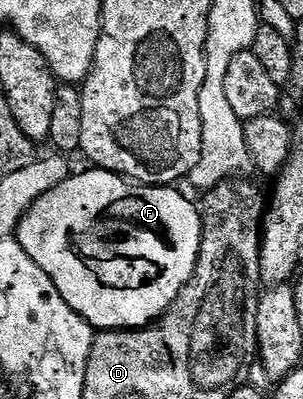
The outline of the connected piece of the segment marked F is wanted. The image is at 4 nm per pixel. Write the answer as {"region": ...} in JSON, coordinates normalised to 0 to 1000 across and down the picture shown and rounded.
{"region":[[[284,424],[264,436],[238,434],[201,461],[188,461],[188,471],[175,471],[175,481],[149,481],[149,491],[135,491],[135,501],[109,509],[96,531],[83,531],[83,541],[63,556],[56,579],[63,609],[69,622],[83,622],[83,632],[96,632],[96,642],[109,642],[109,662],[122,662],[122,672],[135,672],[135,682],[149,682],[149,692],[162,692],[162,702],[175,702],[188,732],[201,732],[215,762],[228,762],[228,772],[241,772],[241,782],[267,789],[317,830],[469,827],[475,817],[495,817],[498,810],[525,805],[551,784],[561,767],[584,752],[597,722],[611,722],[611,712],[637,692],[670,599],[673,544],[660,519],[647,509],[640,516],[597,479],[578,476],[591,471],[574,464],[475,466],[356,426]]]}

